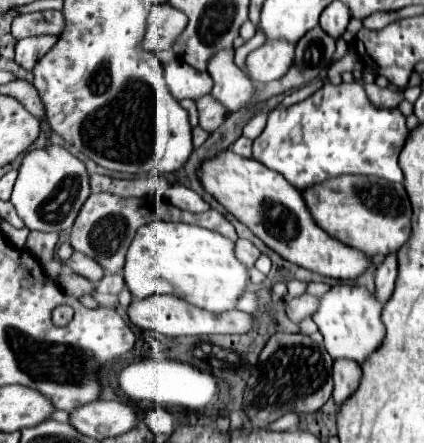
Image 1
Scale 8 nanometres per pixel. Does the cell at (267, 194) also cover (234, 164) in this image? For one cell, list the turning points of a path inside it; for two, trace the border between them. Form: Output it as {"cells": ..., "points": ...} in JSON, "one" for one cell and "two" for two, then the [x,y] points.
{"cells":"one","points":[[265,187]]}

